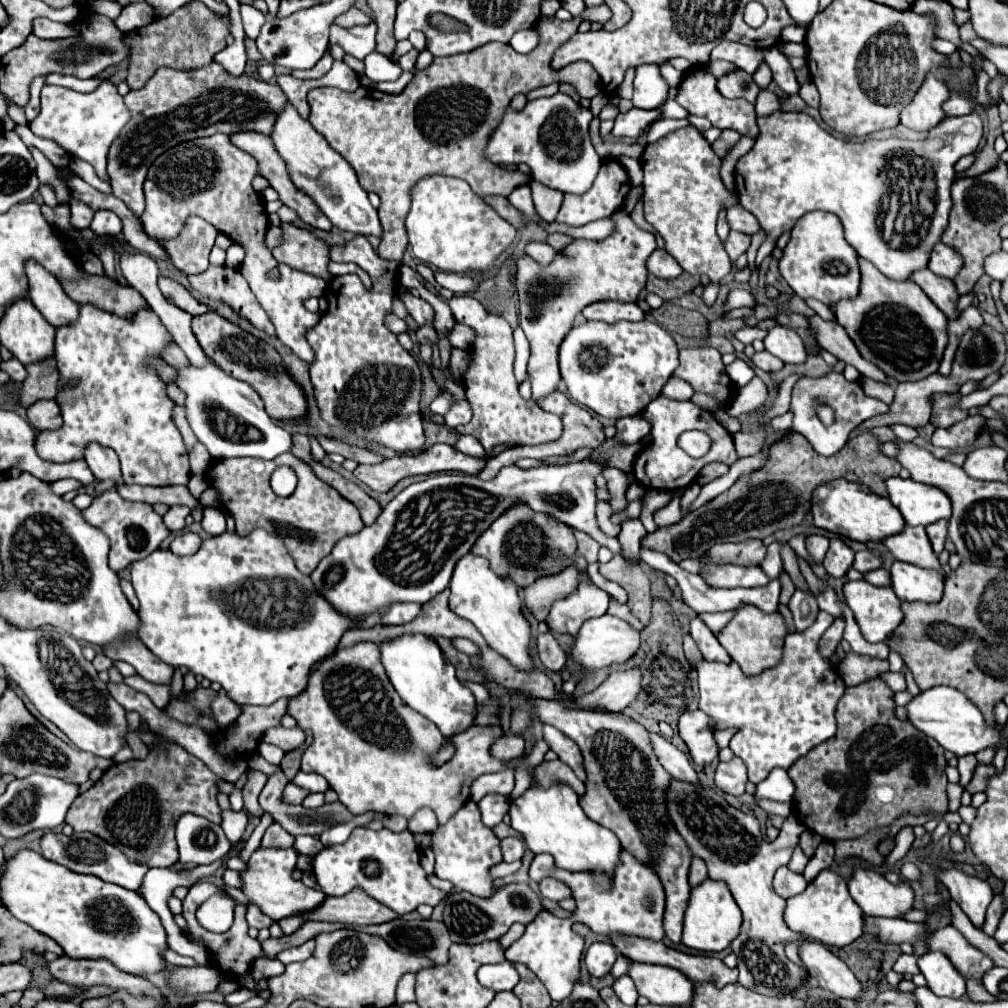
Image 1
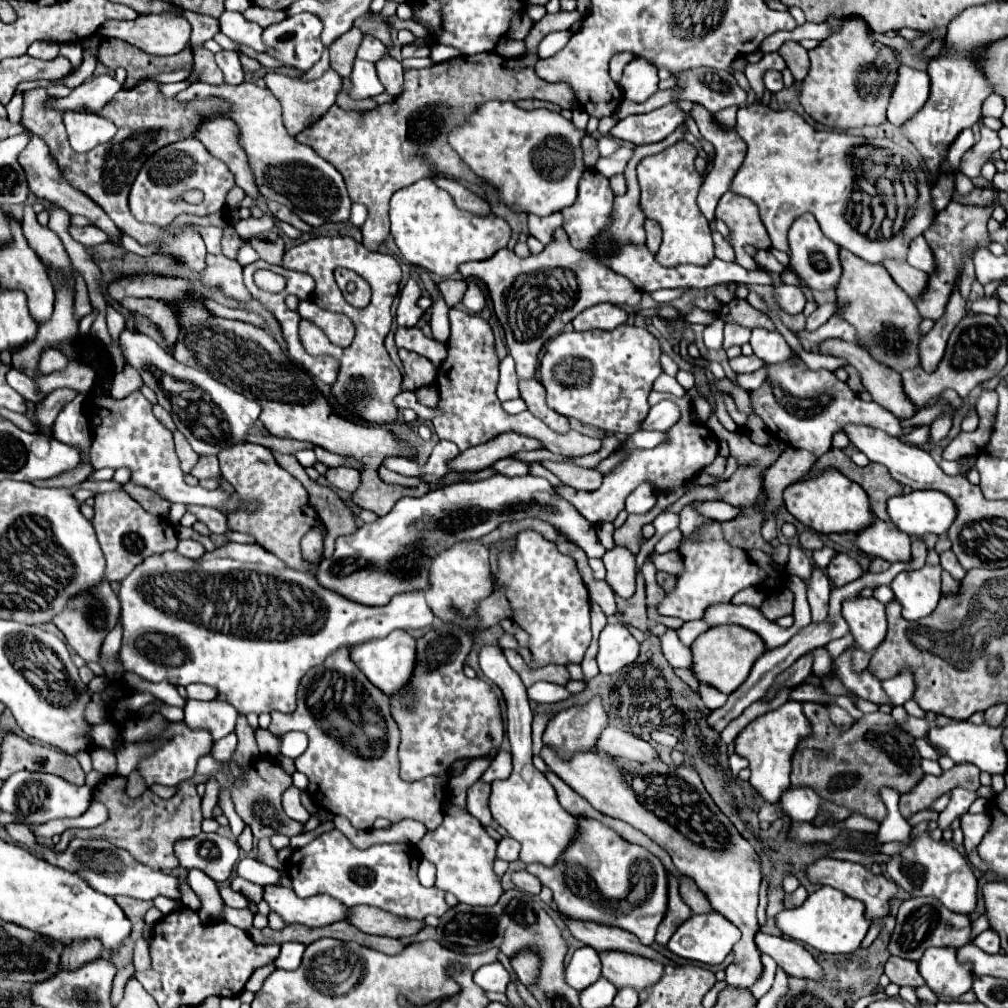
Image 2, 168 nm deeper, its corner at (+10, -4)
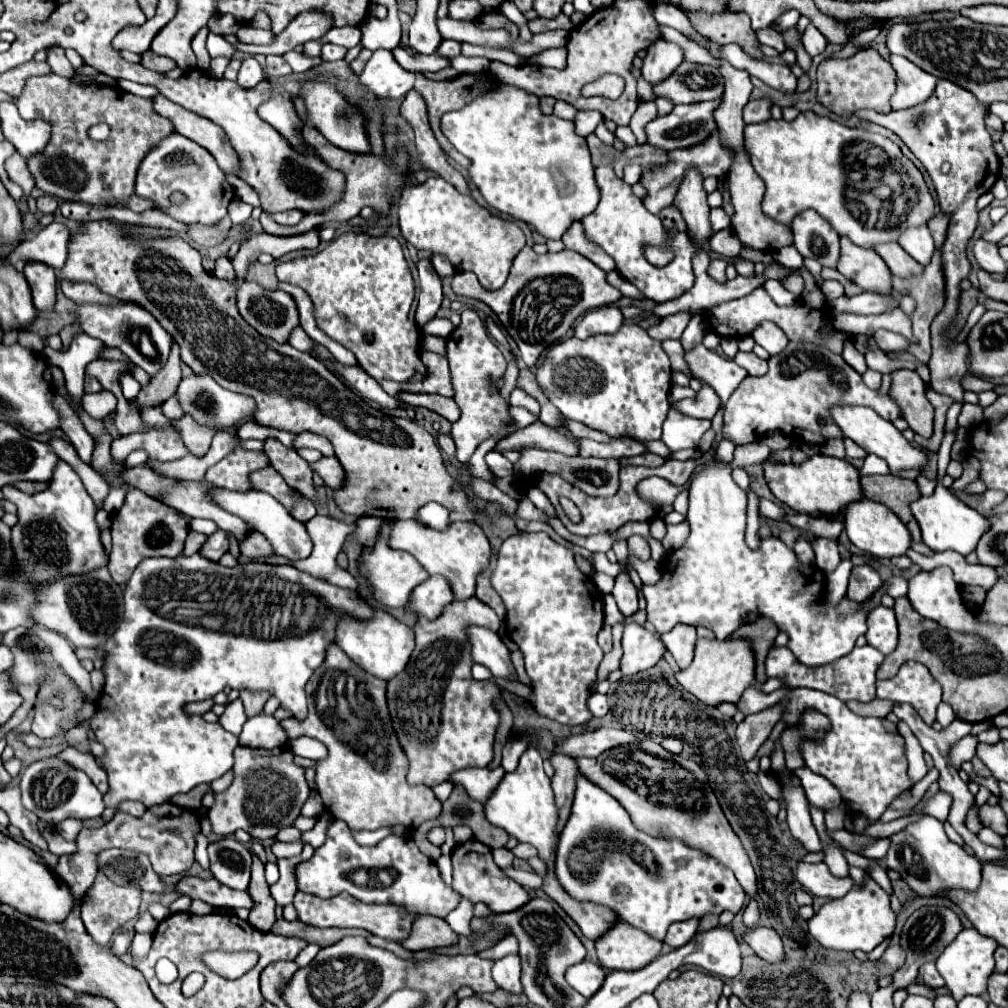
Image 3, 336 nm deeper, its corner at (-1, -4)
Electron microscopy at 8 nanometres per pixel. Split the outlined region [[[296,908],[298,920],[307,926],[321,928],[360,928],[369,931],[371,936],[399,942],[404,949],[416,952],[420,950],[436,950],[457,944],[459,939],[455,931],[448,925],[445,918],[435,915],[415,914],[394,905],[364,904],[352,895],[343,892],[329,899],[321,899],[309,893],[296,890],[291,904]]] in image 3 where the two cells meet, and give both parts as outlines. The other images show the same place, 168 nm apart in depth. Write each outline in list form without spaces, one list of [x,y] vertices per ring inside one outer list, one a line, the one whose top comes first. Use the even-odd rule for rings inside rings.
[[[296,890],[291,905],[296,908],[298,920],[307,923],[307,926],[341,929],[360,928],[369,931],[371,936],[390,939],[393,942],[407,938],[415,917],[415,913],[409,913],[402,907],[387,904],[364,904],[346,892],[329,899],[321,899],[321,897]]]
[[[415,914],[410,934],[399,941],[404,949],[416,952],[420,950],[436,950],[457,944],[459,935],[445,921],[435,915]]]

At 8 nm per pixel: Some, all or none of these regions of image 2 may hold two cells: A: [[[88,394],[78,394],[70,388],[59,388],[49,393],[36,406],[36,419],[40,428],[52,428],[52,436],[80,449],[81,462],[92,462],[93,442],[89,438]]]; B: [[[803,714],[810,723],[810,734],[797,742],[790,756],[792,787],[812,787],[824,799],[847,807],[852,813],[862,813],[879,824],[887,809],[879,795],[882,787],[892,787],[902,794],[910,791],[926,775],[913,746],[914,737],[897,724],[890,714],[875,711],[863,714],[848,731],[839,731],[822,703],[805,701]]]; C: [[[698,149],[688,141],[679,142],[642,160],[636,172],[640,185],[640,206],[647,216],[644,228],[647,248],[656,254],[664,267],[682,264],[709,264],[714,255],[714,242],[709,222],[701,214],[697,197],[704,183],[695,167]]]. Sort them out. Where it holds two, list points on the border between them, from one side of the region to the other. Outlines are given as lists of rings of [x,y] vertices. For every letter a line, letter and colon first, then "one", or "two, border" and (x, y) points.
A: two, border (77, 393), (58, 411), (51, 423), (52, 427)
B: one
C: two, border (647, 218), (652, 218), (661, 229), (661, 241), (656, 254)

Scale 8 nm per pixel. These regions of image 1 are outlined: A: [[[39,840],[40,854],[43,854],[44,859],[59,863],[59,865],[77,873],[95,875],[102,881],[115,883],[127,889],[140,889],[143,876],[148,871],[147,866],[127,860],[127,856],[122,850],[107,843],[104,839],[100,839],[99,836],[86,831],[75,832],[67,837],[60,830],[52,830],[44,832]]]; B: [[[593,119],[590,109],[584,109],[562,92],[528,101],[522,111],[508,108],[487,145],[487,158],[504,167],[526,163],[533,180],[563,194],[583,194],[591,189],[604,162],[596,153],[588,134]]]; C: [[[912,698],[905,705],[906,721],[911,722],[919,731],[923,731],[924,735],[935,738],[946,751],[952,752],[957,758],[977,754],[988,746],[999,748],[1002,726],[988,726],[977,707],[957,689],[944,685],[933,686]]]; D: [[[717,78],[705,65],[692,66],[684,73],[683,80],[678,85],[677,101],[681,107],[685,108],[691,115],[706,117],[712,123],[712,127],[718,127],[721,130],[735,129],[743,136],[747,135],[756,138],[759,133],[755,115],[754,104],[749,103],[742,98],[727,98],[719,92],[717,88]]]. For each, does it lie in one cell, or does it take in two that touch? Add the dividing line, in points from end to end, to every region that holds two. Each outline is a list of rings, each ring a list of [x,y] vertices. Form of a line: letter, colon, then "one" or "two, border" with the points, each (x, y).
A: one
B: one
C: one
D: one

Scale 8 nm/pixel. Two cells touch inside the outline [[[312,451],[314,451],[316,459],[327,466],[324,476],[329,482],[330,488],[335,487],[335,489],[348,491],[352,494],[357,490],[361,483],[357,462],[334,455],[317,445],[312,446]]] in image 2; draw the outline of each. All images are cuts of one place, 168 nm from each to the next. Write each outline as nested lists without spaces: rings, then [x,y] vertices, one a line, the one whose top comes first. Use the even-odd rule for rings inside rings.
[[[317,445],[312,446],[312,451],[314,451],[316,459],[323,463],[323,465],[326,465],[327,468],[341,465],[348,465],[354,468],[359,468],[357,462],[354,462],[354,460],[349,460],[347,458],[342,458],[342,456],[334,455],[334,453],[330,453],[329,451],[322,449]]]
[[[348,465],[328,467],[324,476],[329,482],[330,488],[335,487],[335,489],[348,491],[348,493],[352,494],[361,483],[358,468]]]

